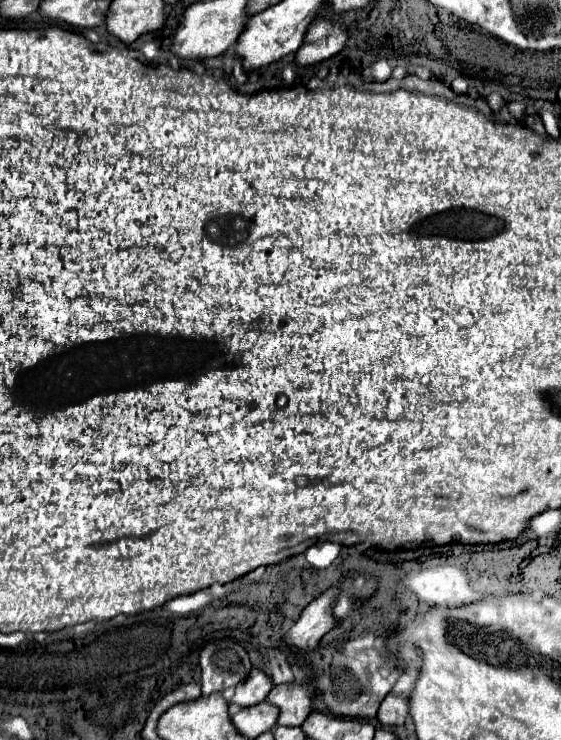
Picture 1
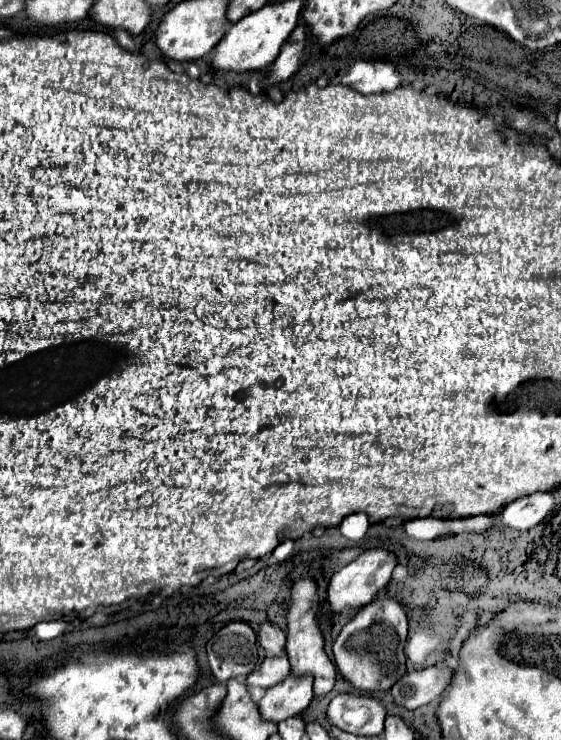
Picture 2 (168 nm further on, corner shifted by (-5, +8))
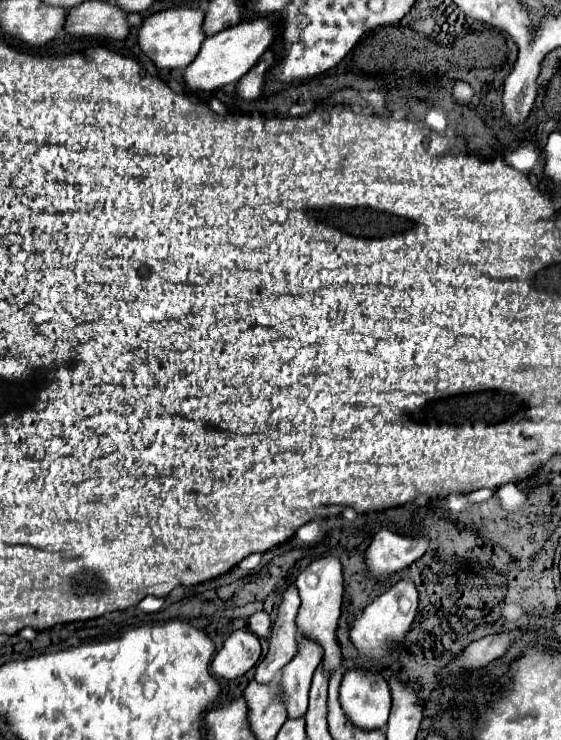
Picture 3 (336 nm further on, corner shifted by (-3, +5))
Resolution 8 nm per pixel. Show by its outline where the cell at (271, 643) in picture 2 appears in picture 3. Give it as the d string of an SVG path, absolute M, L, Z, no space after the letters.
M259 611L249 617L249 627L255 635L259 635L261 639L267 639L271 633L271 617L265 611Z

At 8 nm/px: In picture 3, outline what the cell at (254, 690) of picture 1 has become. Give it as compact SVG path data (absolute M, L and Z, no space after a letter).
M291 585L283 593L283 601L279 605L279 613L277 613L277 619L273 623L271 637L269 637L269 651L267 651L265 659L257 665L257 671L255 671L257 683L275 681L279 677L281 669L297 653L297 623L295 623L295 617L297 617L299 605L301 605L299 591L297 591L295 585Z

